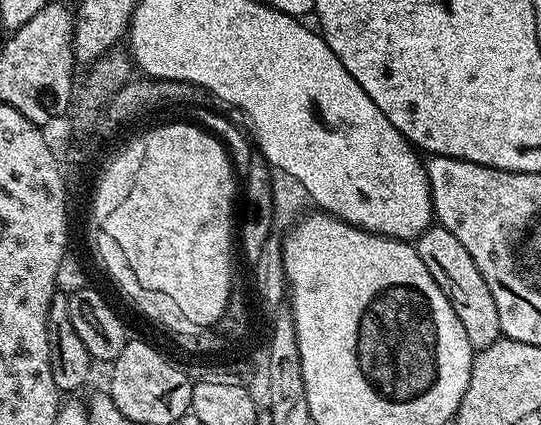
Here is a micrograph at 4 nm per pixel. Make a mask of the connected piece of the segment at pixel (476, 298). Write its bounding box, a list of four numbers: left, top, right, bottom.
[414,226,501,350]

